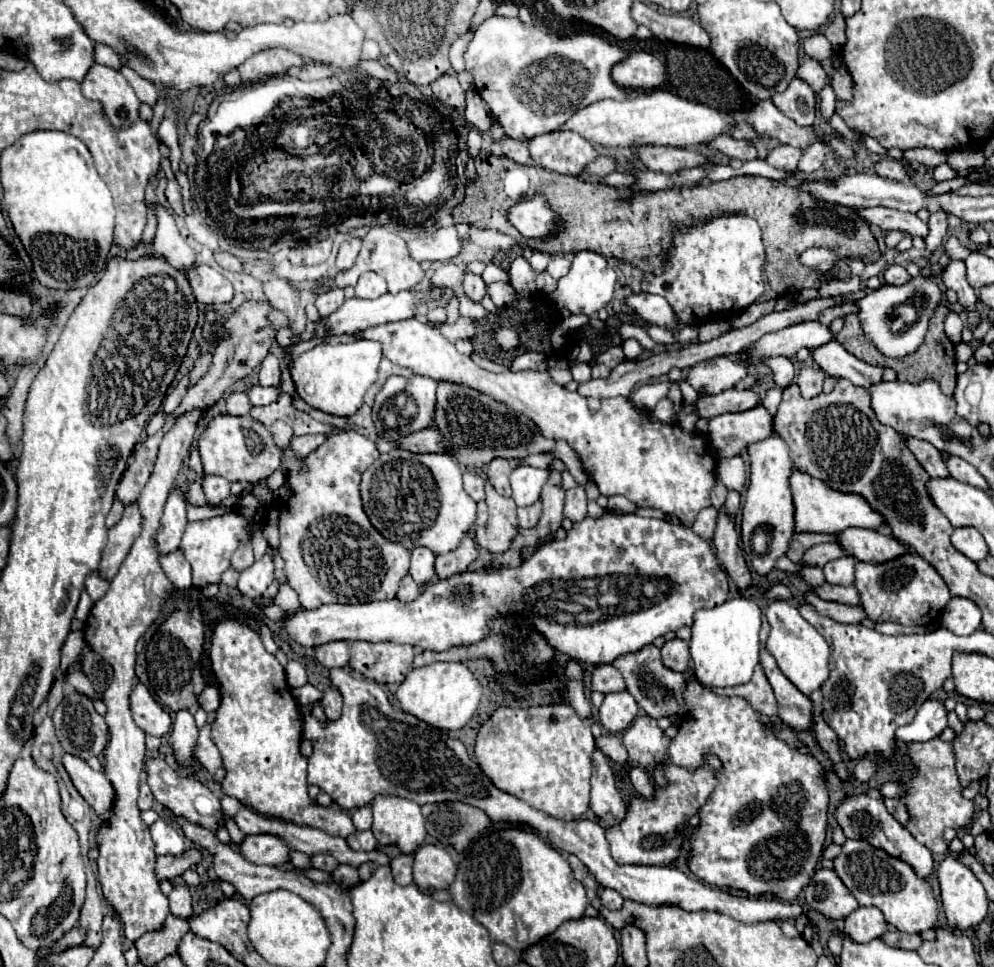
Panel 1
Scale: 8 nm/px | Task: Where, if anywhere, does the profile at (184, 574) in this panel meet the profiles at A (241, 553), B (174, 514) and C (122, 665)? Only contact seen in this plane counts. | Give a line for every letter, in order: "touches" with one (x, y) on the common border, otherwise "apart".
A: apart
B: touches (169, 552)
C: touches (165, 572)

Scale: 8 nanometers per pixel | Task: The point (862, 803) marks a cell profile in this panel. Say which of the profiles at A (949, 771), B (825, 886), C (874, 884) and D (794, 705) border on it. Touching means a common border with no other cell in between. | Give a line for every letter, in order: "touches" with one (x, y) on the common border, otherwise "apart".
A: touches (918, 841)
B: apart
C: touches (890, 855)
D: apart

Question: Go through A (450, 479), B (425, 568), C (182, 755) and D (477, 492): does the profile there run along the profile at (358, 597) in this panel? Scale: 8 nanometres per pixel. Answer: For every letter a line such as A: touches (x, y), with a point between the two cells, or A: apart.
A: touches (368, 517)
B: touches (410, 562)
C: apart
D: apart

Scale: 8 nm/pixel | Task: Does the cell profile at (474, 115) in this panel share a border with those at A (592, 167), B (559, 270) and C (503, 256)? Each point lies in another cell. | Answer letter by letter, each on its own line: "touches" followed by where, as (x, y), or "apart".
A: apart
B: apart
C: apart

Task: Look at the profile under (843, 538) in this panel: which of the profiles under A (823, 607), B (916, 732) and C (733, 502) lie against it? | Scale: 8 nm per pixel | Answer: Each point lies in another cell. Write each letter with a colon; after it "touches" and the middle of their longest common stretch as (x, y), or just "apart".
A: apart
B: apart
C: apart

